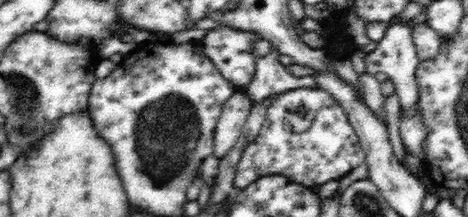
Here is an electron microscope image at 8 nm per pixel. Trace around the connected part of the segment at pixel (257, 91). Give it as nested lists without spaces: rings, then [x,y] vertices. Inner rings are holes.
[[[272,46],[268,55],[256,60],[255,76],[244,87],[252,106],[291,89],[317,87],[318,82],[311,75],[296,77],[288,73],[286,66],[278,60],[280,54],[276,46]]]

